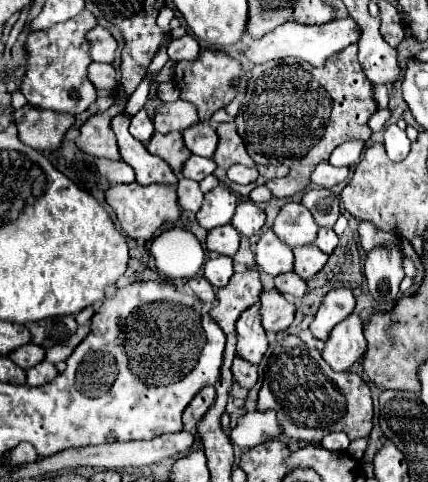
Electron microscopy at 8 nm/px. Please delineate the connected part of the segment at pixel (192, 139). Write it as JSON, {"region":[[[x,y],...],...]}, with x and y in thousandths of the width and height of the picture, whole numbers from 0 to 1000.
{"region":[[[465,253],[465,257],[451,257],[446,266],[437,266],[428,274],[428,290],[432,290],[432,303],[451,320],[479,324],[479,328],[493,328],[507,307],[507,278],[502,278],[498,261],[484,253]]]}

